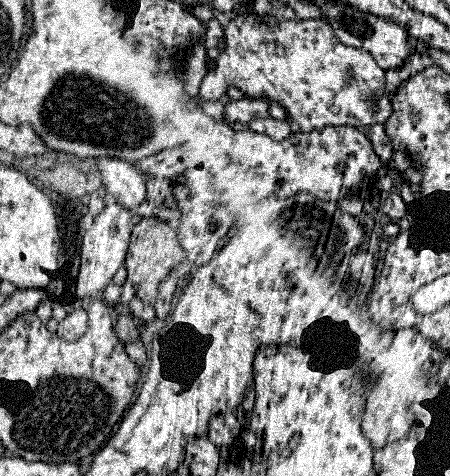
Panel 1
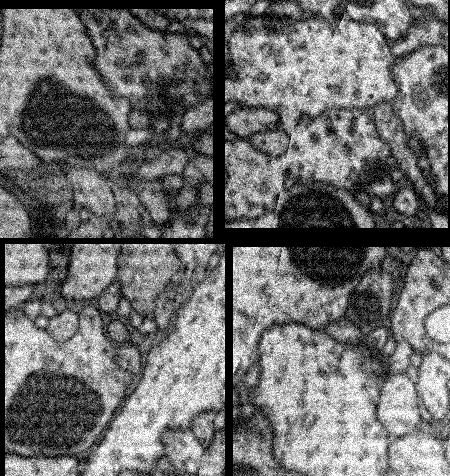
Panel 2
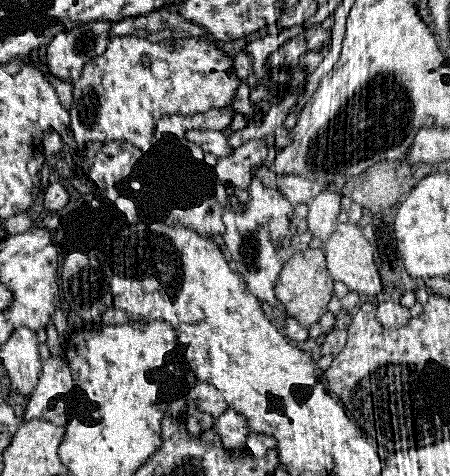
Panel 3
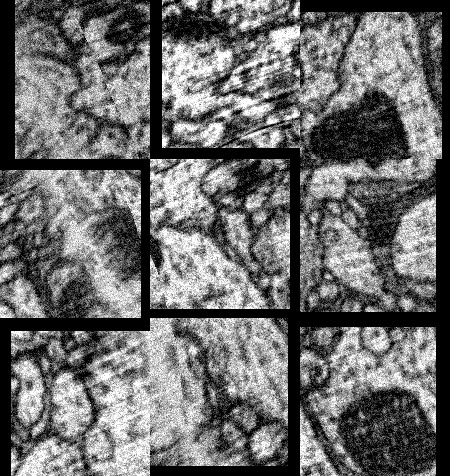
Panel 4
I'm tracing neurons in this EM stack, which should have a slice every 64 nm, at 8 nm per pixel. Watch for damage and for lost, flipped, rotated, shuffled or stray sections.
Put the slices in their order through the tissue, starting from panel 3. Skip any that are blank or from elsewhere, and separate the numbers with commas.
3, 1, 2, 4

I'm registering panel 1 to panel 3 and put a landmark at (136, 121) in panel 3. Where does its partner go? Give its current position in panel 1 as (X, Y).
(313, 105)

